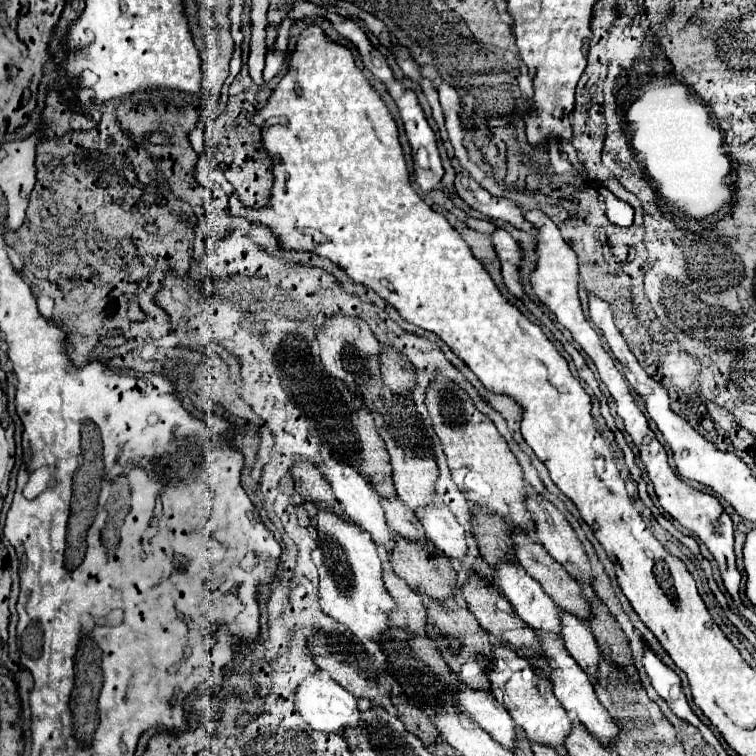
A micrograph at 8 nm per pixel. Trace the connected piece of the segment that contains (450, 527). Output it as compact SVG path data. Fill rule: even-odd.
M431 504L419 514L427 538L451 560L463 562L467 558L465 530L457 518L443 504Z

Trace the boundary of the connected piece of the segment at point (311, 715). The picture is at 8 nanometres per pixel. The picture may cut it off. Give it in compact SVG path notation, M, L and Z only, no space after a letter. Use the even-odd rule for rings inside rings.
M321 672L319 676L307 676L299 684L295 694L295 708L313 730L321 730L327 734L345 734L345 728L359 728L361 720L357 698L349 694L343 686L339 686L327 672Z

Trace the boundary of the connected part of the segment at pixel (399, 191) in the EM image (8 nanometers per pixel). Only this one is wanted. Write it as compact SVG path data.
M307 28L301 32L299 40L297 40L297 48L289 60L289 72L285 74L285 82L281 82L281 94L279 94L279 110L273 110L273 126L263 126L263 146L267 148L271 160L273 160L273 176L275 176L275 184L273 184L273 190L271 190L271 204L267 208L261 208L261 210L247 210L245 220L251 220L251 222L259 222L259 224L265 224L277 238L279 242L279 248L283 250L297 250L297 252L311 252L311 254L317 254L321 258L327 258L331 260L333 264L337 264L339 268L345 270L345 274L357 282L357 284L363 284L367 288L371 288L373 292L377 292L383 300L387 300L391 304L391 290L393 286L395 288L407 288L405 284L393 284L389 282L387 284L387 294L385 294L385 276L387 276L387 266L391 266L391 262L397 262L397 248L399 244L415 244L415 238L417 242L421 244L423 240L427 240L425 236L459 236L451 224L439 214L435 212L433 208L429 208L421 198L419 194L411 188L411 182L409 182L409 172L407 172L407 166L405 166L405 158L403 158L403 150L399 146L399 134L397 134L397 126L395 126L395 120L393 116L389 114L387 106L383 104L383 100L379 98L379 94L371 88L369 80L363 76L363 72L355 66L353 62L353 56L347 48L331 42L321 28Z

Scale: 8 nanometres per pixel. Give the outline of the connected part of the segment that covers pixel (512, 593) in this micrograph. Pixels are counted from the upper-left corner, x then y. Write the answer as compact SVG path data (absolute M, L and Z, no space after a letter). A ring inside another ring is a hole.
M503 562L497 566L497 570L493 572L497 578L497 584L501 586L501 592L505 594L505 598L511 602L511 606L515 608L517 616L531 626L533 630L539 632L549 632L549 634L557 634L561 636L561 616L559 616L559 608L553 602L553 598L549 594L543 592L543 588L539 586L537 580L533 580L519 564L515 562Z

